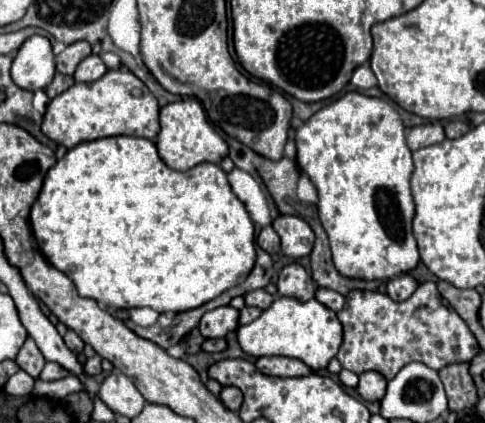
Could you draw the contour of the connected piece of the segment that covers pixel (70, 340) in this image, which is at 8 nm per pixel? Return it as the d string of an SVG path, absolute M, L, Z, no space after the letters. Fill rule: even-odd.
M67 330L67 334L63 336L67 348L73 352L73 354L81 354L83 352L83 340L73 332L73 330Z

